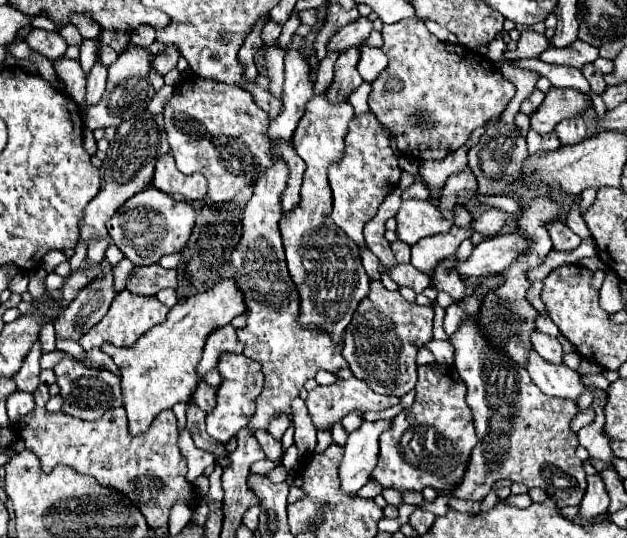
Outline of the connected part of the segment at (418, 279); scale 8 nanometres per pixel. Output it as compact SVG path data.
M397 263L395 267L385 267L385 265L381 265L381 267L385 269L385 273L387 273L391 279L395 279L399 285L407 285L407 287L415 289L415 293L421 293L421 291L429 285L429 277L423 275L421 271L417 271L411 263L407 263L407 265Z

